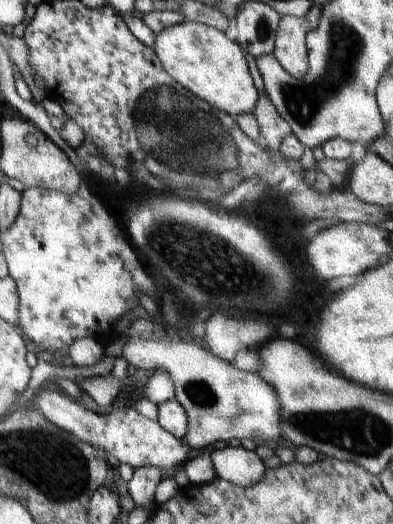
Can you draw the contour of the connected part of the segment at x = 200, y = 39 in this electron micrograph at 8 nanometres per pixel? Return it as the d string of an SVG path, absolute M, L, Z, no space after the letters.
M184 21L182 24L165 28L162 32L155 34L155 43L152 48L162 63L163 69L193 95L233 117L253 114L260 94L248 70L248 63L244 58L246 53L236 41L228 39L226 33L202 23Z

